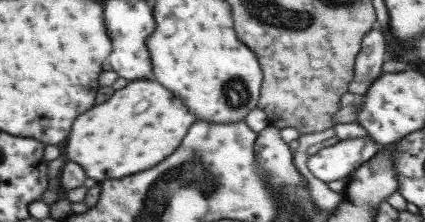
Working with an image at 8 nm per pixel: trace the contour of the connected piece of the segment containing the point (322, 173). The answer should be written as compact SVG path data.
M368 136L343 139L307 156L306 168L315 178L327 184L331 180L346 177L360 164L366 163L380 148Z

